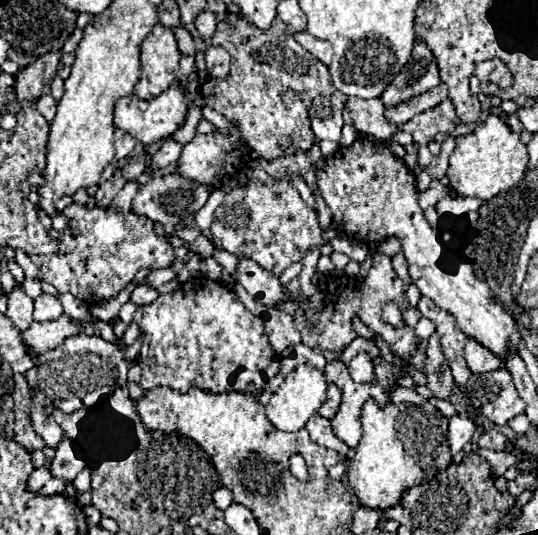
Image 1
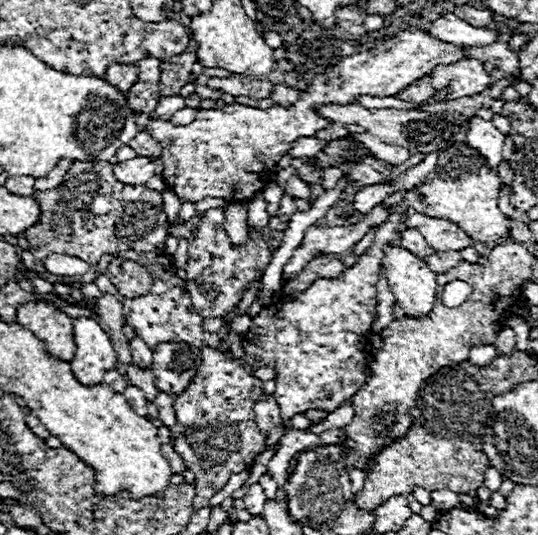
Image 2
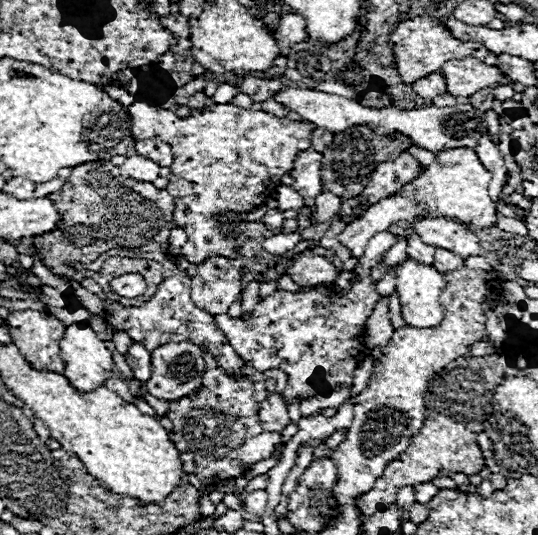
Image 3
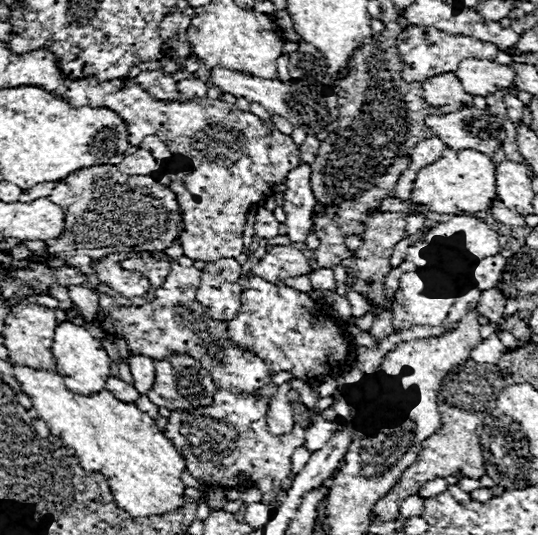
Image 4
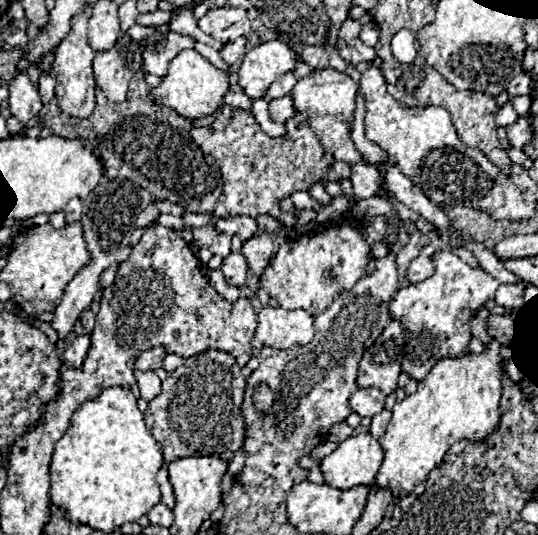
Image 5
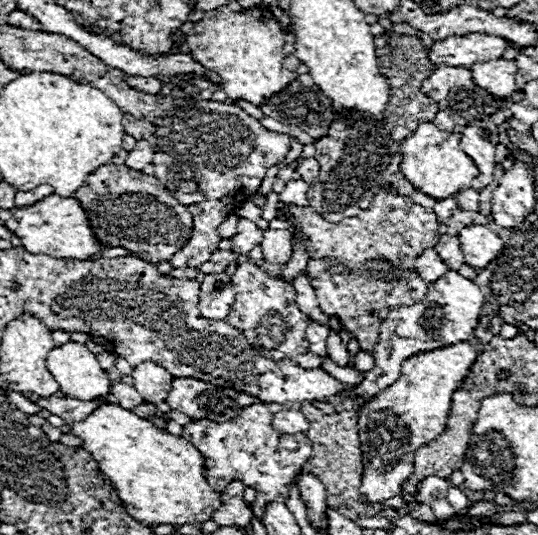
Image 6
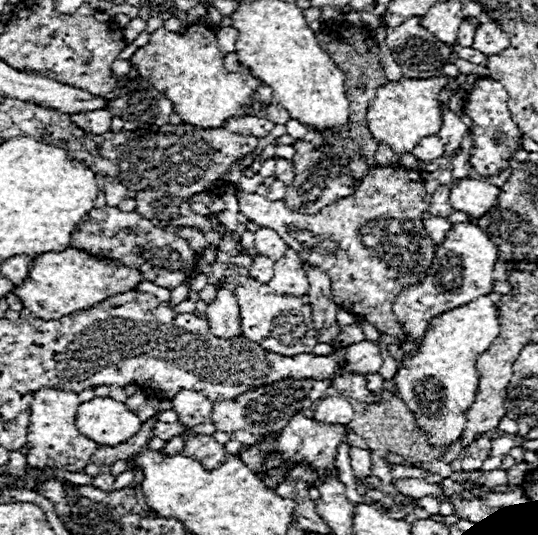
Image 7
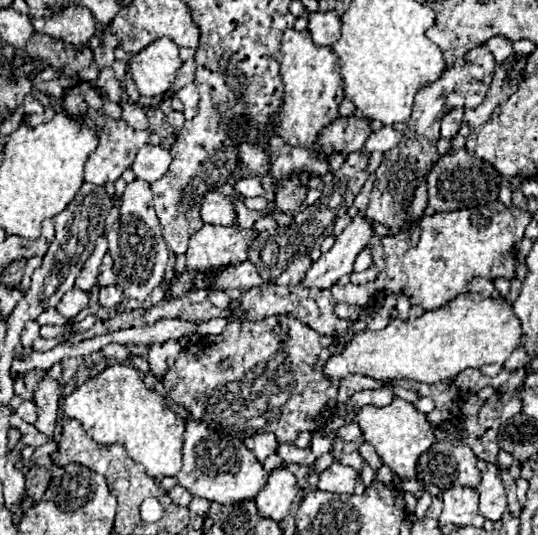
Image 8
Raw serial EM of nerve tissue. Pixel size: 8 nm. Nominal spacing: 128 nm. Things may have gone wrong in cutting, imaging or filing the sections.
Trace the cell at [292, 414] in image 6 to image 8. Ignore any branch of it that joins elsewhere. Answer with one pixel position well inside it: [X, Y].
[109, 297]

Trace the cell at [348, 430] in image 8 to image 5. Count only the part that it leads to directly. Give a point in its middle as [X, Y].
[232, 51]

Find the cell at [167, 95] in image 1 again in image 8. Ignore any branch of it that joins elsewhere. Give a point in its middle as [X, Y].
[152, 71]

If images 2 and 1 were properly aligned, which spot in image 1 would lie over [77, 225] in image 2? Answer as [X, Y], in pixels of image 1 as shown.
[262, 76]

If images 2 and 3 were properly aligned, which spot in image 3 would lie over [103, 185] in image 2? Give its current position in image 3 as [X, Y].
[110, 185]

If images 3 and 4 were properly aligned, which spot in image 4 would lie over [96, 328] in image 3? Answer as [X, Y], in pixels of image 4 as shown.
[92, 321]

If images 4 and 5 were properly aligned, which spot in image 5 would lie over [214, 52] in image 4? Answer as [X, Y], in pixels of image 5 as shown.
[56, 290]

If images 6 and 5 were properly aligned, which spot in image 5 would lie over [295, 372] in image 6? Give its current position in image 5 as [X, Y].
[373, 256]

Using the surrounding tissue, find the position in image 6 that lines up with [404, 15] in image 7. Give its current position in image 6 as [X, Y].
[465, 59]

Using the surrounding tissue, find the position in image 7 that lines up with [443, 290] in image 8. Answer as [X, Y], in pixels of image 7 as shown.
[246, 94]

